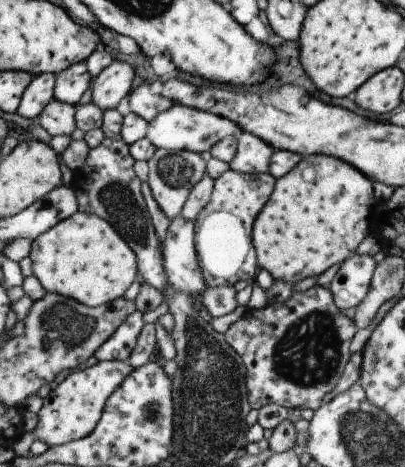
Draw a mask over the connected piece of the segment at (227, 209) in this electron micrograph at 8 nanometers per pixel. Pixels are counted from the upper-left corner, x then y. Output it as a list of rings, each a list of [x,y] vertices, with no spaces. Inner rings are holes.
[[[231,169],[214,179],[209,201],[194,219],[194,246],[204,289],[233,286],[236,281],[254,282],[258,273],[250,231],[258,211],[271,195],[274,181],[271,174],[244,174]]]

